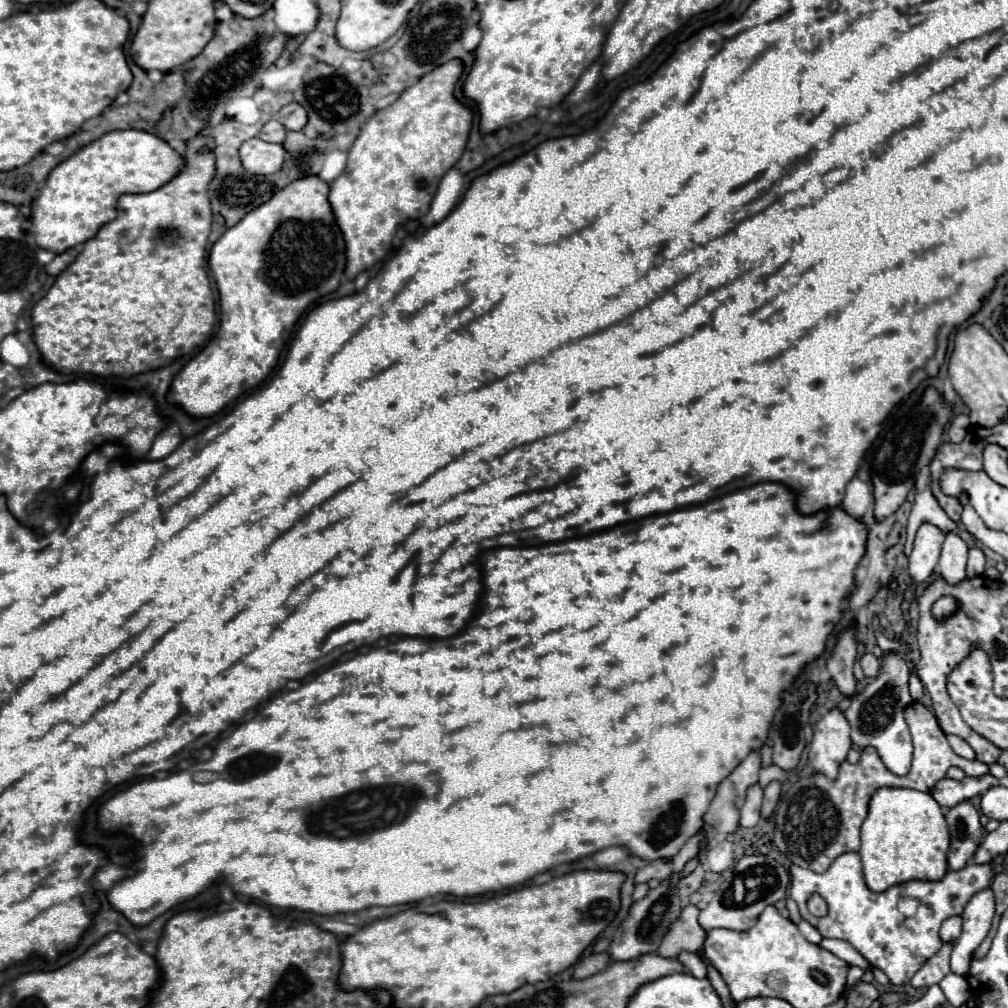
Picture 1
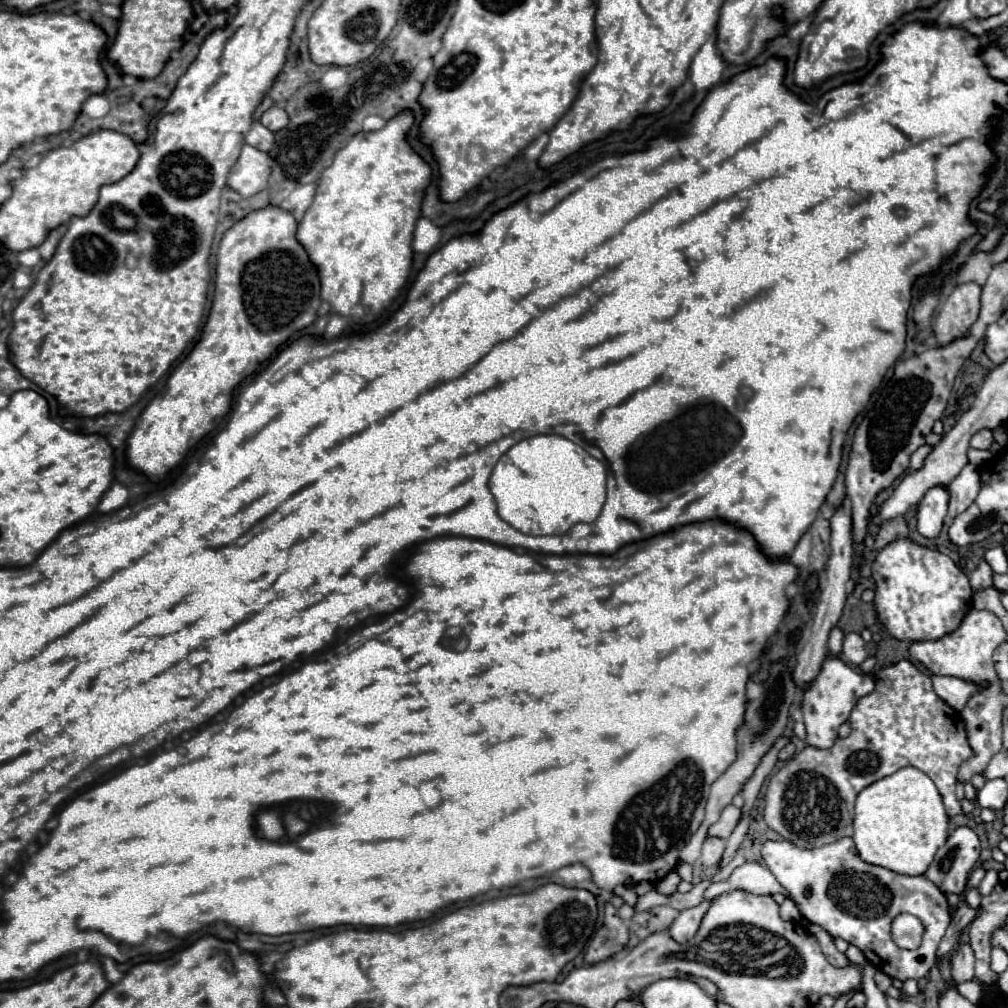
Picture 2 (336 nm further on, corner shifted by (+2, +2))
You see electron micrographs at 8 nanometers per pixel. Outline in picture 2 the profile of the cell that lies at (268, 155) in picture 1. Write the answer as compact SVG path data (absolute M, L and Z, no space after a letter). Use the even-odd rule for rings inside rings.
M243 145L241 155L229 173L227 185L241 193L243 197L251 197L267 187L271 165L273 159L269 157L269 153L253 145Z

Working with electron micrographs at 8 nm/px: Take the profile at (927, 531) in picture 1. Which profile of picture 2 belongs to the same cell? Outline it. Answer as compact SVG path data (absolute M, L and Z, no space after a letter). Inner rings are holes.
M933 487L931 491L925 493L917 509L917 531L923 537L927 539L939 537L947 515L947 501L949 501L949 491L941 487Z

